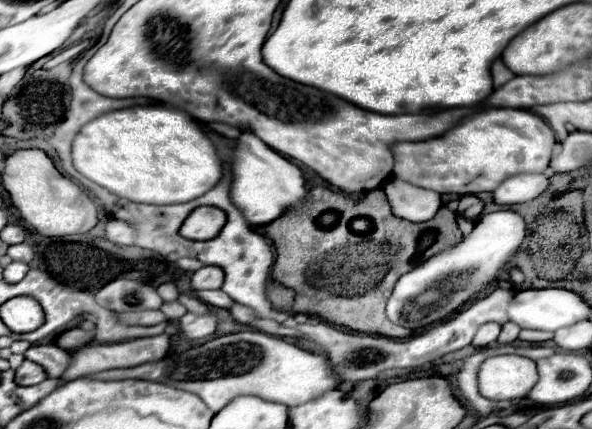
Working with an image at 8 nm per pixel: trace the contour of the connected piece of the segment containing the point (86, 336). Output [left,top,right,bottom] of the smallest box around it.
[57,327,95,351]

